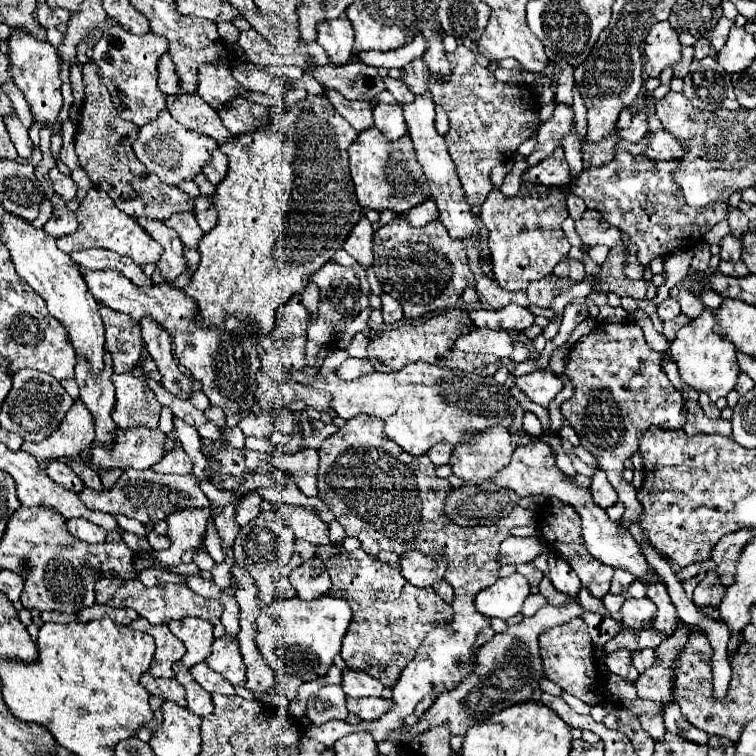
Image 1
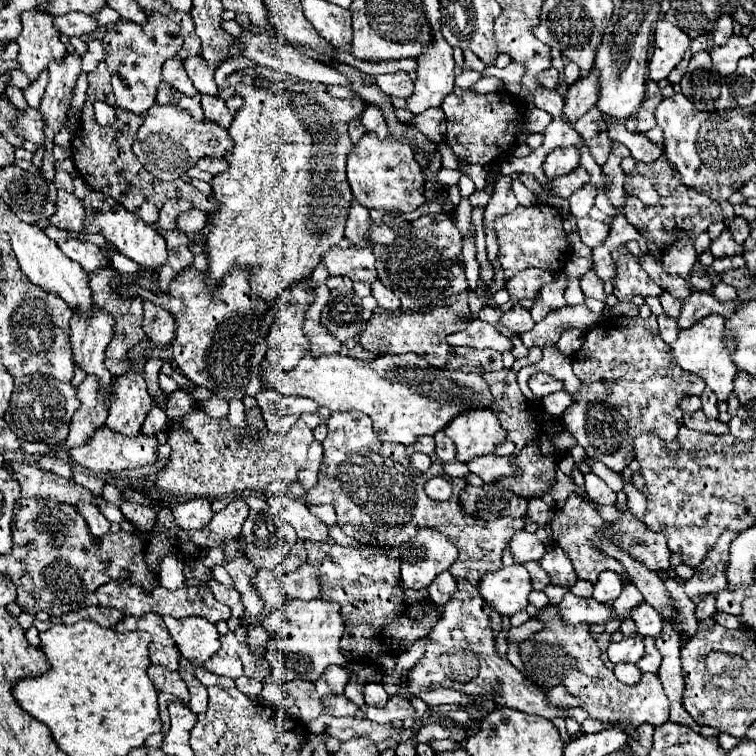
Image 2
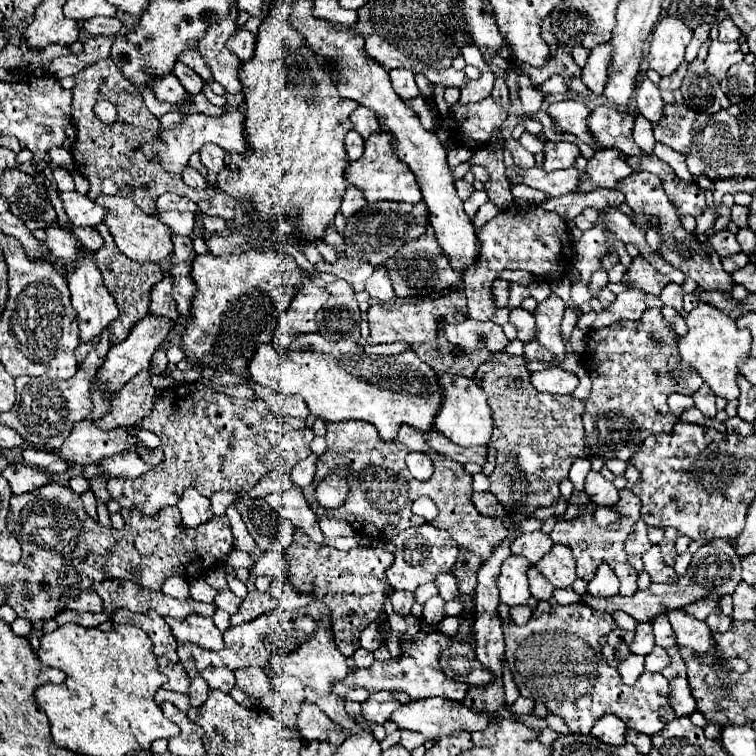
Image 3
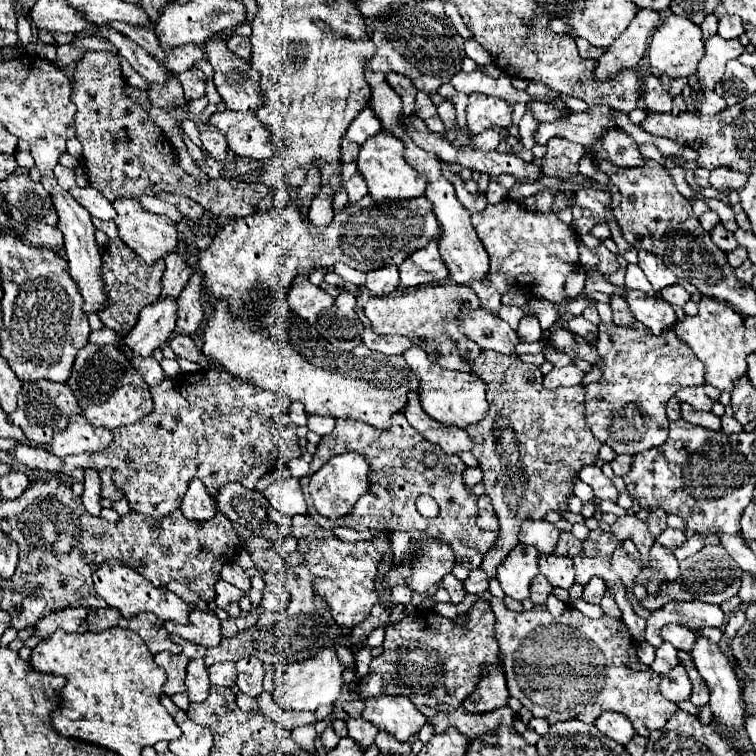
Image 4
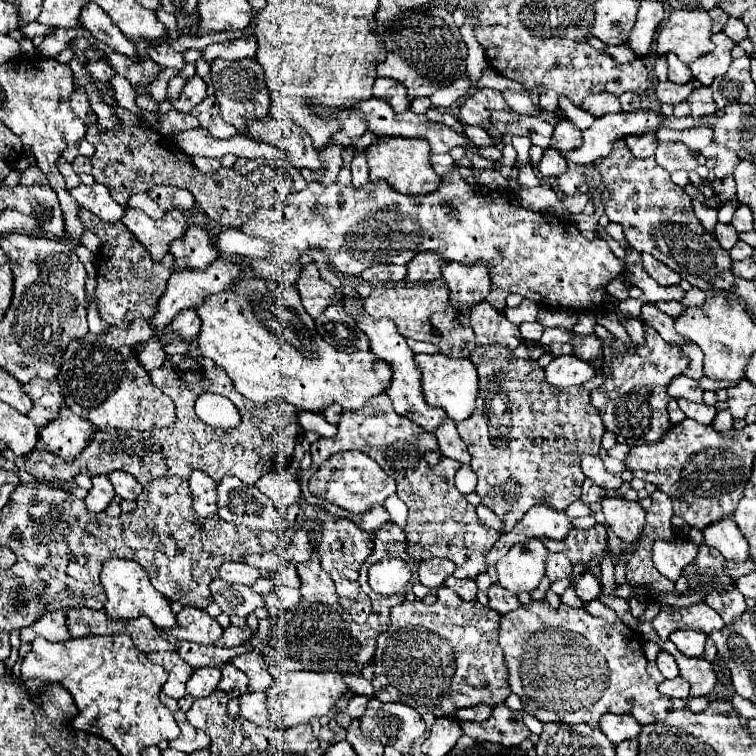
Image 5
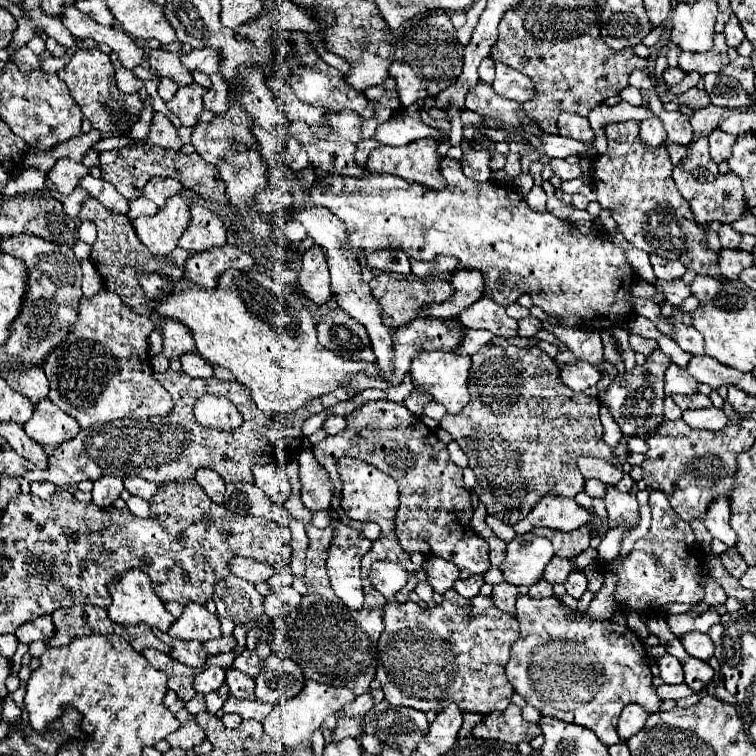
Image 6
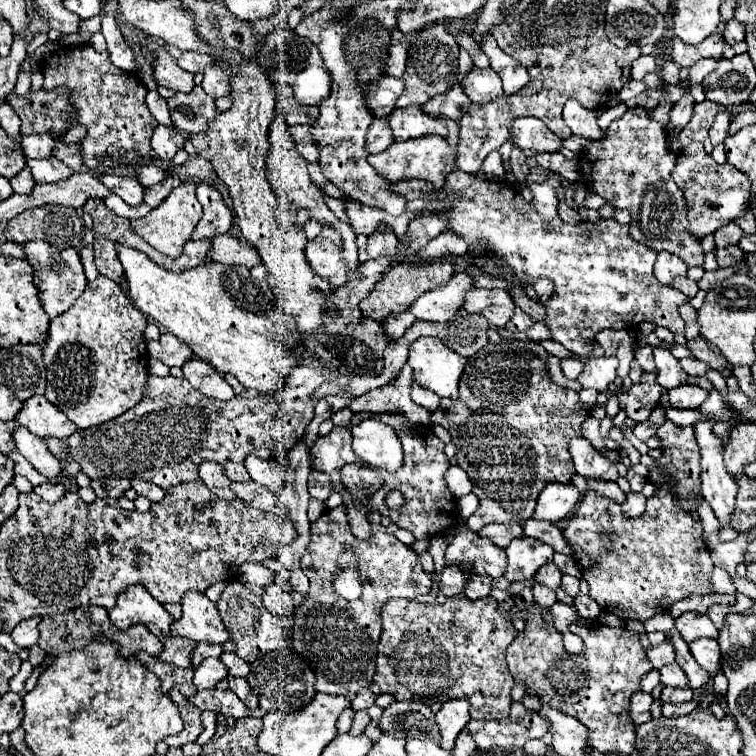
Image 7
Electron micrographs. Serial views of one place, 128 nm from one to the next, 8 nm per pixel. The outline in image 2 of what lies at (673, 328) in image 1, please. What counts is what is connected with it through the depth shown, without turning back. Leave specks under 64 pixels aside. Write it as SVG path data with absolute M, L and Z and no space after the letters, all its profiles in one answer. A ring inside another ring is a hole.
M694 290L688 298L686 298L686 304L682 306L682 314L678 318L678 326L680 328L686 328L690 324L694 324L696 320L700 320L704 314L722 314L724 318L730 318L736 308L740 308L744 304L744 300L732 300L732 302L720 302L714 298L712 292L700 292L700 290Z

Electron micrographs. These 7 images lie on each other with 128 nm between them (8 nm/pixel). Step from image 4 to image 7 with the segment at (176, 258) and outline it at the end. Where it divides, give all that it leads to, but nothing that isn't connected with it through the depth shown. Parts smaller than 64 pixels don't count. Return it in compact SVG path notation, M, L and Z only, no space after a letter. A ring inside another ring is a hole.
M210 182L200 184L196 188L196 198L202 204L204 216L196 224L192 238L200 240L200 238L214 238L218 234L226 234L232 226L232 212L224 204L224 198L218 192L218 188Z

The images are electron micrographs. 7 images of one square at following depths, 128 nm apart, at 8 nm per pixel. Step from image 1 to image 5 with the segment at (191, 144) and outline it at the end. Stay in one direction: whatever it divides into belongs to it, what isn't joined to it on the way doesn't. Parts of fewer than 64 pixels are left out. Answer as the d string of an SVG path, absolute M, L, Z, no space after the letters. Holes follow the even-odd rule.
M266 116L264 120L248 122L246 126L250 138L282 148L288 154L288 162L292 166L322 172L322 162L318 160L320 152L314 148L312 138L306 136L306 132L292 120L276 120Z

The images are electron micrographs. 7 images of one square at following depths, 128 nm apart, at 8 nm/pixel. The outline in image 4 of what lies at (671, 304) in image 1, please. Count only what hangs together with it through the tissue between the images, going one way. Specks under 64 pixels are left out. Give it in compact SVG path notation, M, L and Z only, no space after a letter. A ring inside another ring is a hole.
M674 284L674 286L664 288L664 290L660 292L660 296L662 296L666 302L670 302L670 304L680 304L680 306L684 306L684 304L690 300L690 294L688 294L680 284Z

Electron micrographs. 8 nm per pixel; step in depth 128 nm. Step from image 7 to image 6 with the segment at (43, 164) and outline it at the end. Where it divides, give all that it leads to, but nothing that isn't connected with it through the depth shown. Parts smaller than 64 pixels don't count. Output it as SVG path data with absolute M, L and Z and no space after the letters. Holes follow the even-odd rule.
M60 158L54 168L48 170L48 180L56 186L58 192L64 192L64 194L70 194L82 176L86 176L90 170L84 166L84 164L78 164L78 162L72 162L70 158Z

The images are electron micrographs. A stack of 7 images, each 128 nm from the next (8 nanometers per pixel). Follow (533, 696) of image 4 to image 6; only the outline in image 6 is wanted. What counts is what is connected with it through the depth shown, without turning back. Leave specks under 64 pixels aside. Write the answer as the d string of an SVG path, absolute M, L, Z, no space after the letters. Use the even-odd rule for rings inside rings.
M518 596L516 600L516 618L520 622L520 638L512 644L512 650L510 650L510 660L506 664L506 676L510 680L510 684L514 686L514 690L528 702L532 704L534 708L540 710L540 714L544 716L552 716L552 718L558 718L558 720L564 720L564 722L574 722L574 724L580 724L580 726L586 726L590 728L602 744L606 746L614 746L614 744L622 744L624 740L618 736L616 732L616 720L622 712L622 708L628 704L628 702L638 702L646 708L648 714L654 714L660 710L660 698L652 686L652 672L650 672L650 664L648 664L648 654L646 654L646 646L636 638L636 634L628 628L628 626L618 626L616 622L612 620L606 620L606 622L592 622L588 618L582 618L582 620L568 620L566 614L570 612L570 608L566 604L562 604L558 598L530 598L530 596Z

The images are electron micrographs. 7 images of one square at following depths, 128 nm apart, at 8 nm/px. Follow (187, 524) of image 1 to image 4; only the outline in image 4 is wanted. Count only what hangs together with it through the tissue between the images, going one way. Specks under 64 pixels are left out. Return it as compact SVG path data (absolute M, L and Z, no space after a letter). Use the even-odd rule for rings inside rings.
M192 478L188 484L188 492L182 500L182 512L188 520L208 520L216 516L216 504L202 480Z

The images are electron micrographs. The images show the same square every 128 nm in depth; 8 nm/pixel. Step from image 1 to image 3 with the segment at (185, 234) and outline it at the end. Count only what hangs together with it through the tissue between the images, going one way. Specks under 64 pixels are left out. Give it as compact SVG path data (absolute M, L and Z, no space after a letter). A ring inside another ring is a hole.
M162 194L158 198L158 208L160 210L188 210L188 212L196 212L196 204L192 200L188 200L186 196L178 196L178 194Z

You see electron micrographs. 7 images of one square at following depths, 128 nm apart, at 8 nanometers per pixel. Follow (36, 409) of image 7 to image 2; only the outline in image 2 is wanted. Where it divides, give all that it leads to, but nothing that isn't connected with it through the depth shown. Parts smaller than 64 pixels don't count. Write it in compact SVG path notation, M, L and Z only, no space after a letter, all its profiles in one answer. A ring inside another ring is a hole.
M106 426L98 428L92 438L86 440L86 444L70 448L68 456L72 462L80 464L82 468L88 468L92 472L120 472L126 468L140 468L146 464L154 464L158 460L158 442L152 436L122 436L118 432L108 430Z

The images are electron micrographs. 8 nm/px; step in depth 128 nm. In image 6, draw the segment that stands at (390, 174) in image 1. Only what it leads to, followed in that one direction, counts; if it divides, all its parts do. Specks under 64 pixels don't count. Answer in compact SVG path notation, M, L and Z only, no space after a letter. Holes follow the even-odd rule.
M420 138L406 146L380 146L376 152L370 152L366 170L370 174L392 174L400 176L408 182L418 182L430 188L445 188L446 182L441 174L440 162L442 156L438 154L438 140L436 138Z

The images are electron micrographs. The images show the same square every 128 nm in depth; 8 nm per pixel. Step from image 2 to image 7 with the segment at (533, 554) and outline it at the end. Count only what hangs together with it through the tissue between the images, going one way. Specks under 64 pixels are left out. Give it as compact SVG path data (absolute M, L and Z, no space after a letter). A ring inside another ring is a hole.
M550 482L540 492L532 518L548 520L548 522L564 520L564 518L572 516L578 500L580 500L580 492L574 484Z

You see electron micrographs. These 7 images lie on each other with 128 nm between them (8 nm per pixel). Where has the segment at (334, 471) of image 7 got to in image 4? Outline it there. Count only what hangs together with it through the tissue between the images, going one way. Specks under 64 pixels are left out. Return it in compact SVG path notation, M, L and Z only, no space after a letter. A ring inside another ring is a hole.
M402 412L392 416L392 426L388 430L372 428L370 424L364 424L360 420L340 418L336 422L336 428L330 434L322 436L320 444L316 446L316 454L310 462L310 474L312 470L324 466L324 458L348 450L364 454L364 458L372 468L372 492L368 494L368 508L378 508L378 514L368 512L368 522L372 518L372 522L378 524L380 530L388 530L388 532L422 530L434 536L438 542L448 544L454 550L455 564L452 574L458 580L466 580L470 570L482 564L482 558L494 546L498 532L484 532L476 526L476 496L468 494L462 482L462 472L466 464L458 456L444 454L440 446L424 440L406 422ZM428 450L436 450L438 454L438 464L432 470L424 466L424 452ZM420 494L428 494L438 502L440 514L436 518L424 518L418 514L414 500Z

